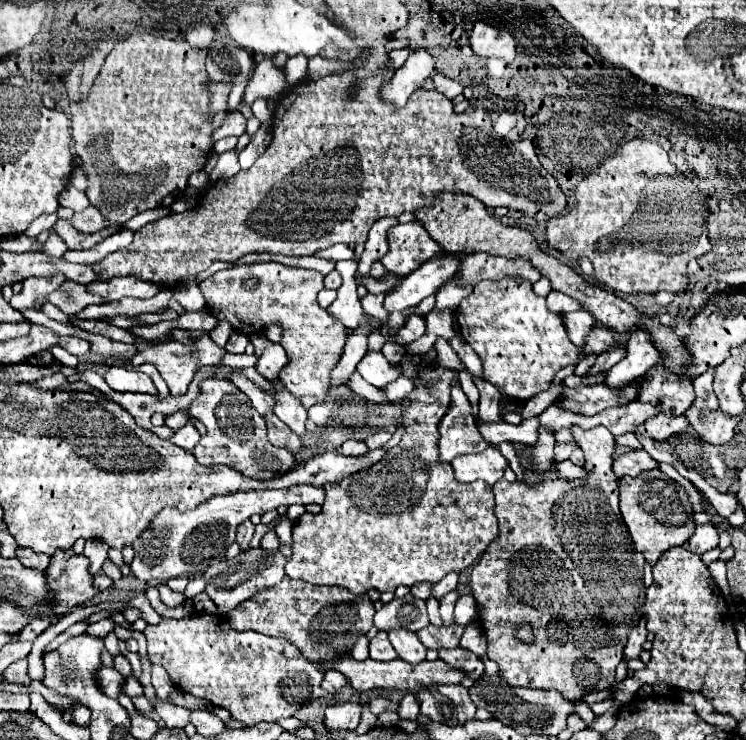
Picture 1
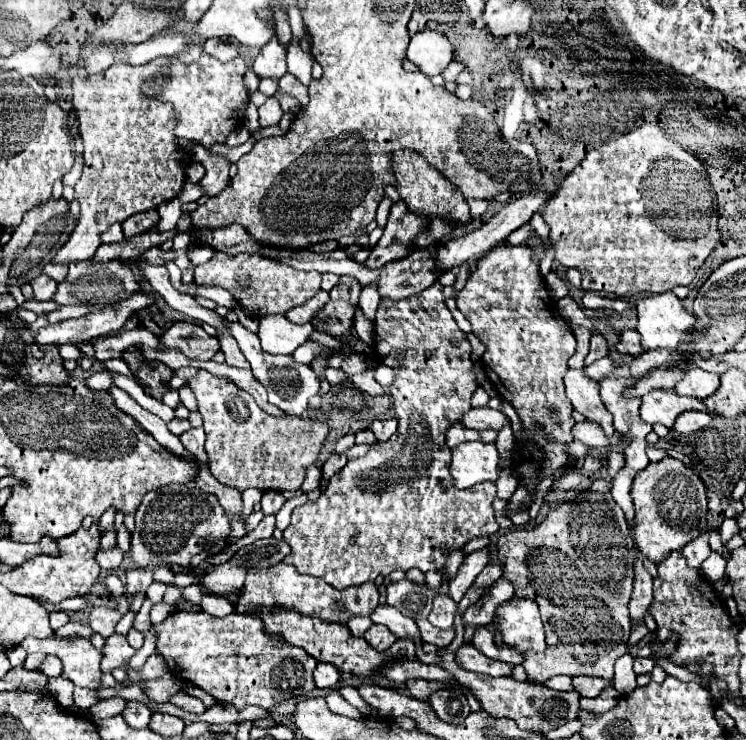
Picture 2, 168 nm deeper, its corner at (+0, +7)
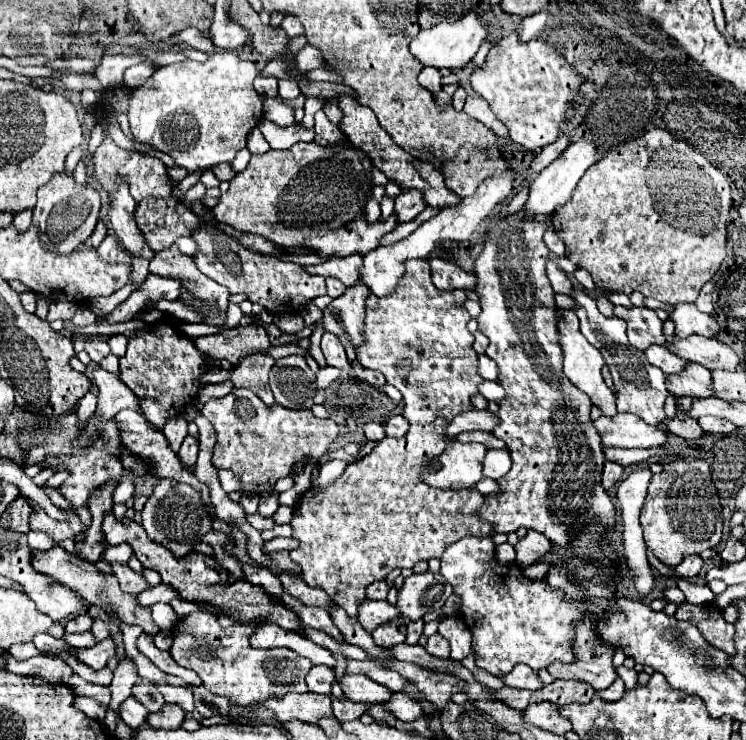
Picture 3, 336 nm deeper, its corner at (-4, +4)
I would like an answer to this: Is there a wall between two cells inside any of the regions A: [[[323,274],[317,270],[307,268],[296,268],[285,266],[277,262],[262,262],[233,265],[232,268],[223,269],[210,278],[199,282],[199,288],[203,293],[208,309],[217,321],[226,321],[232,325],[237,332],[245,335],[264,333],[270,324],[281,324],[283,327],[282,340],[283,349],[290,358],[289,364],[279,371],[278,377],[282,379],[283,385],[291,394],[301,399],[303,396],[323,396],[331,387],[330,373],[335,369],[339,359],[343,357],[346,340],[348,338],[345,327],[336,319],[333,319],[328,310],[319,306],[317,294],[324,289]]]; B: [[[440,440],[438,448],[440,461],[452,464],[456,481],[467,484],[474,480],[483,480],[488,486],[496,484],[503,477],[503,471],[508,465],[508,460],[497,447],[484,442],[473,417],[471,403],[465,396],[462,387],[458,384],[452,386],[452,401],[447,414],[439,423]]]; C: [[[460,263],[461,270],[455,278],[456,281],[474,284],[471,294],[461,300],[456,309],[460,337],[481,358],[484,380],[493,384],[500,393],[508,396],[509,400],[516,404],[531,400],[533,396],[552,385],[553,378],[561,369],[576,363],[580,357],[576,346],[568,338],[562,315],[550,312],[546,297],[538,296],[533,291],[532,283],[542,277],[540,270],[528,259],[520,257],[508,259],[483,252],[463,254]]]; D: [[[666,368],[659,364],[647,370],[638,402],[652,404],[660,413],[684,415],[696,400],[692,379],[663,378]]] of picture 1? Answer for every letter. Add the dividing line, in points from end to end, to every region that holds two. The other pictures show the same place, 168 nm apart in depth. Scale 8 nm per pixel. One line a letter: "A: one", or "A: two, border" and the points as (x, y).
A: one
B: two, border (489, 445), (481, 451), (459, 454), (449, 462)
C: two, border (532, 282), (525, 278), (505, 276), (494, 280), (483, 279), (474, 285)
D: one

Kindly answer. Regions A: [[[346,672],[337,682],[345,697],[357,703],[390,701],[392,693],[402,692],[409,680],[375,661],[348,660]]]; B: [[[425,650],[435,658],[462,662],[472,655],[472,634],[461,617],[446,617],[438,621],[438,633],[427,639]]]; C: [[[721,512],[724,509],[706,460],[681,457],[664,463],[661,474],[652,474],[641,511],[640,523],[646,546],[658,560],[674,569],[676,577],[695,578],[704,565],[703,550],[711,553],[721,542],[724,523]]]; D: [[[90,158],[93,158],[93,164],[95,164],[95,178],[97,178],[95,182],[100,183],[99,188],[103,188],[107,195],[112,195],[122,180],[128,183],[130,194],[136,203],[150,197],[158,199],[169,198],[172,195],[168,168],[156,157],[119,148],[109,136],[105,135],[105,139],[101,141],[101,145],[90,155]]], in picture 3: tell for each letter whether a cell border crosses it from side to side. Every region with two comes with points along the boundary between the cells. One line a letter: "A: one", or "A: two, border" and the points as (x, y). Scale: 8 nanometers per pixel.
A: two, border (346, 672), (367, 675), (392, 692)
B: two, border (437, 633), (448, 642), (450, 658)
C: two, border (702, 555), (689, 554), (673, 568)
D: one

